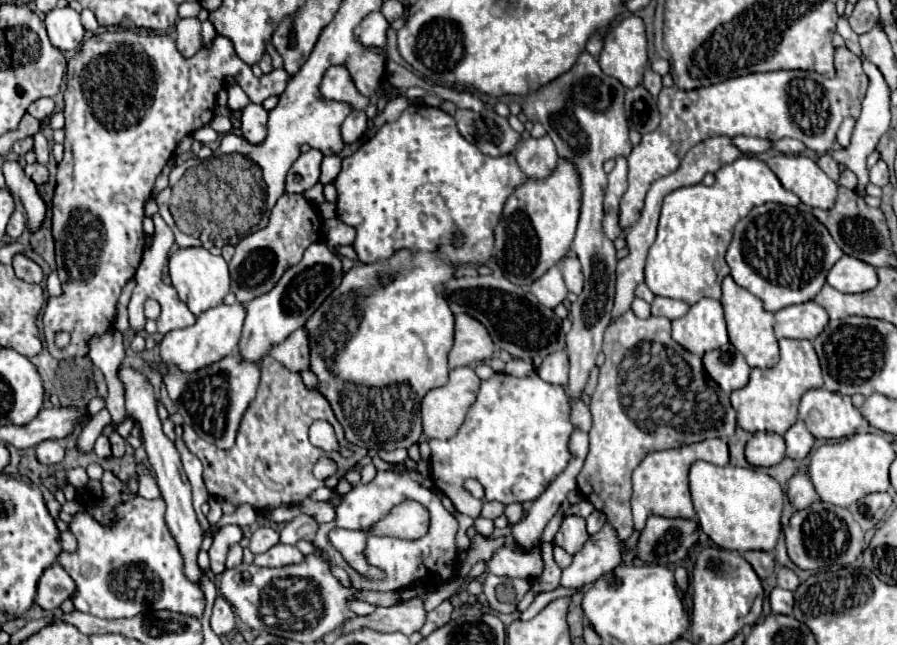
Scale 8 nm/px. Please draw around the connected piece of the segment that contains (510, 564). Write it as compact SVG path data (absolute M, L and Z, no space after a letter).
M500 547L490 563L488 569L494 575L506 575L506 577L528 577L528 579L536 579L542 571L542 557L540 557L540 549L532 549L526 555L520 555L508 547Z

